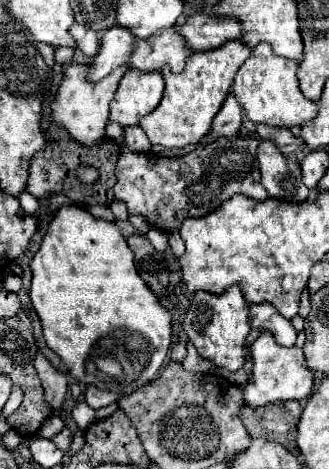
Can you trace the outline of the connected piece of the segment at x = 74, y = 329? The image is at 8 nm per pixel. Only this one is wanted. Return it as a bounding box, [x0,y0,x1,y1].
[29,206,173,394]

